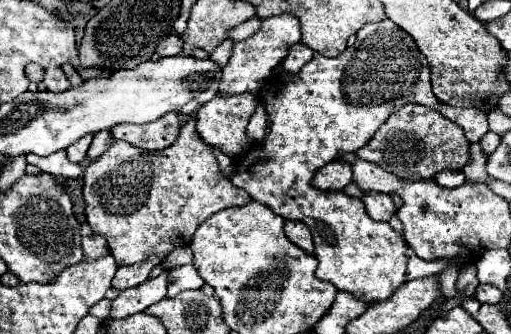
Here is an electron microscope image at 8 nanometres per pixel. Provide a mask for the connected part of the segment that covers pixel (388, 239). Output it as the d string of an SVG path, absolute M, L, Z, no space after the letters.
M389 18L375 24L365 24L357 32L355 44L349 46L345 52L341 52L341 56L327 58L315 52L313 60L305 64L301 72L297 72L295 76L285 76L285 82L277 82L281 86L277 86L273 96L265 100L265 110L271 120L269 132L259 146L255 146L251 152L239 158L237 172L231 176L233 186L245 190L253 200L265 204L281 218L303 222L313 234L315 258L319 260L317 272L315 272L317 278L331 282L337 290L349 292L367 304L387 300L401 284L405 284L405 270L407 270L405 240L389 224L371 220L361 200L349 198L343 192L339 194L319 192L309 182L317 168L325 166L327 162L343 154L357 152L361 146L365 146L373 138L377 128L399 106L405 106L407 102L435 108L445 118L459 124L465 130L465 136L469 142L479 142L489 132L487 114L477 108L453 108L439 102L435 94L431 92L429 74L431 72L429 72L427 58L419 52L415 40L405 30L401 30Z

